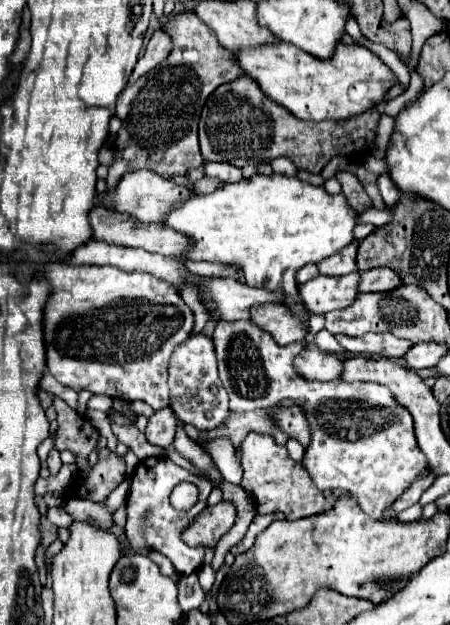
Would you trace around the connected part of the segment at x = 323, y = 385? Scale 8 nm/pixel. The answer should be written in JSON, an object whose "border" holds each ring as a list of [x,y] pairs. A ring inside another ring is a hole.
{"border":[[[238,320],[238,322],[218,322],[216,324],[216,330],[214,330],[214,346],[216,346],[216,358],[218,358],[218,370],[220,370],[220,380],[230,396],[230,410],[232,412],[252,412],[252,410],[260,410],[260,408],[272,408],[276,406],[280,400],[292,400],[296,402],[296,406],[300,406],[308,418],[308,426],[312,430],[312,438],[310,438],[310,444],[304,452],[304,458],[302,458],[302,466],[308,470],[312,482],[316,484],[318,490],[344,490],[348,492],[352,498],[356,498],[356,502],[360,504],[360,508],[370,516],[370,518],[376,518],[380,520],[384,510],[388,510],[392,506],[392,502],[414,482],[414,478],[418,476],[420,470],[426,468],[426,456],[420,452],[418,444],[416,444],[416,438],[414,438],[414,426],[412,426],[412,416],[408,414],[408,410],[404,410],[390,394],[390,390],[386,386],[380,386],[380,384],[374,384],[374,382],[308,382],[304,378],[300,378],[294,368],[292,368],[292,360],[300,354],[300,350],[304,348],[304,342],[294,342],[294,344],[288,344],[288,346],[278,346],[270,334],[262,332],[256,324],[252,324],[250,320]]]}

